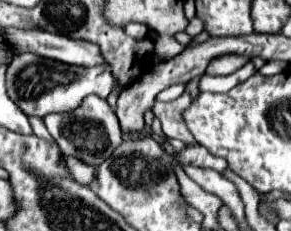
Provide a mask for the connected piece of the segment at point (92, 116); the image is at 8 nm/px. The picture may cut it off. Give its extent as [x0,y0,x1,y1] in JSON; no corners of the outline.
[45,96,123,166]

